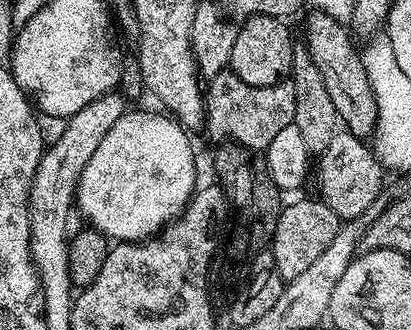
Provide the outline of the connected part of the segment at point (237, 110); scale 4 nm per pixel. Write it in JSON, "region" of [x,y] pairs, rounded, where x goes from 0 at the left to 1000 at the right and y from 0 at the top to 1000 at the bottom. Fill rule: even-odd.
{"region":[[[564,215],[516,224],[511,258],[504,258],[504,394],[521,415],[521,430],[538,433],[555,418],[560,430],[596,439],[618,458],[652,455],[659,421],[689,397],[689,385],[713,376],[718,361],[718,264],[710,242],[686,239],[667,258],[620,264],[591,252]]]}

